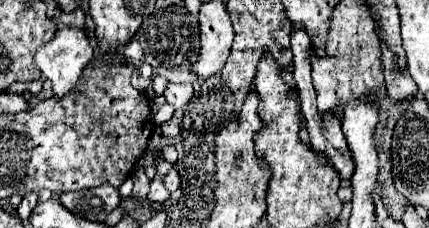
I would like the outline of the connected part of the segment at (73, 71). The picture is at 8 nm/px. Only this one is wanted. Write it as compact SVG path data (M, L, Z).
M72 25L58 29L56 37L48 45L44 45L34 57L40 73L46 75L46 79L52 83L54 97L58 97L58 99L62 99L64 95L70 95L76 89L78 81L82 79L82 71L90 63L90 59L92 59L92 47L86 39L86 33Z

